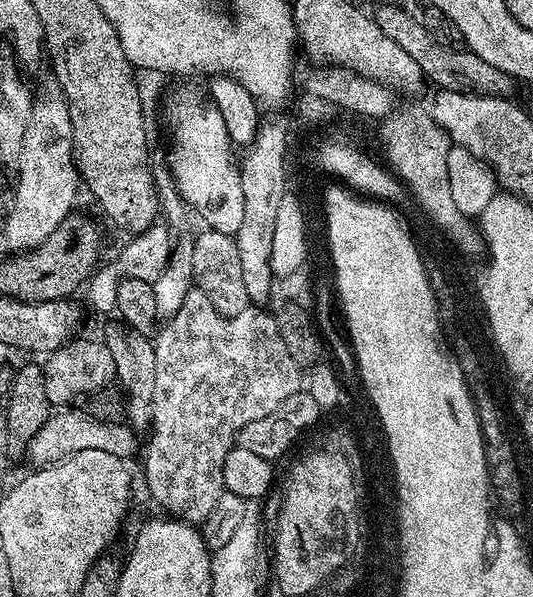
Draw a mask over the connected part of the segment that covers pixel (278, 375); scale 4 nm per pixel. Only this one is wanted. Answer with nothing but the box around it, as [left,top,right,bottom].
[146,288,303,524]

